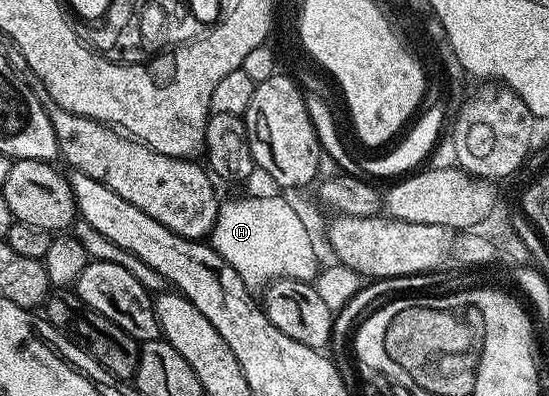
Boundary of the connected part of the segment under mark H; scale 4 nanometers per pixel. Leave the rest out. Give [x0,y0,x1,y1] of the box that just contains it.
[209,195,319,291]

